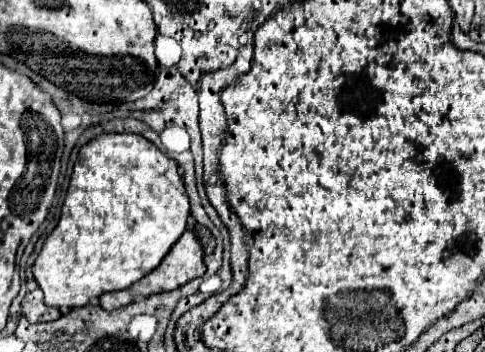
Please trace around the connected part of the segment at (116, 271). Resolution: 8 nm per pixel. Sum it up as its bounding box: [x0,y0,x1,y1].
[32,132,190,308]

